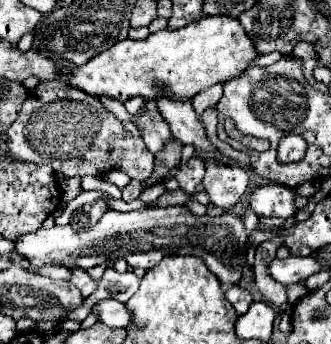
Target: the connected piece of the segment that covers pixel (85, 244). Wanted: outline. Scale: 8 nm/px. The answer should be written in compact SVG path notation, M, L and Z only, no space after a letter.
M144 207L130 213L108 211L96 225L84 231L74 231L70 225L52 229L42 227L36 233L18 237L16 251L28 257L32 267L58 263L80 269L90 269L102 263L114 265L116 259L126 259L130 267L152 269L164 255L194 255L200 257L222 283L236 283L242 277L242 267L246 263L246 243L248 233L244 223L230 211L220 217L196 217L186 207Z

